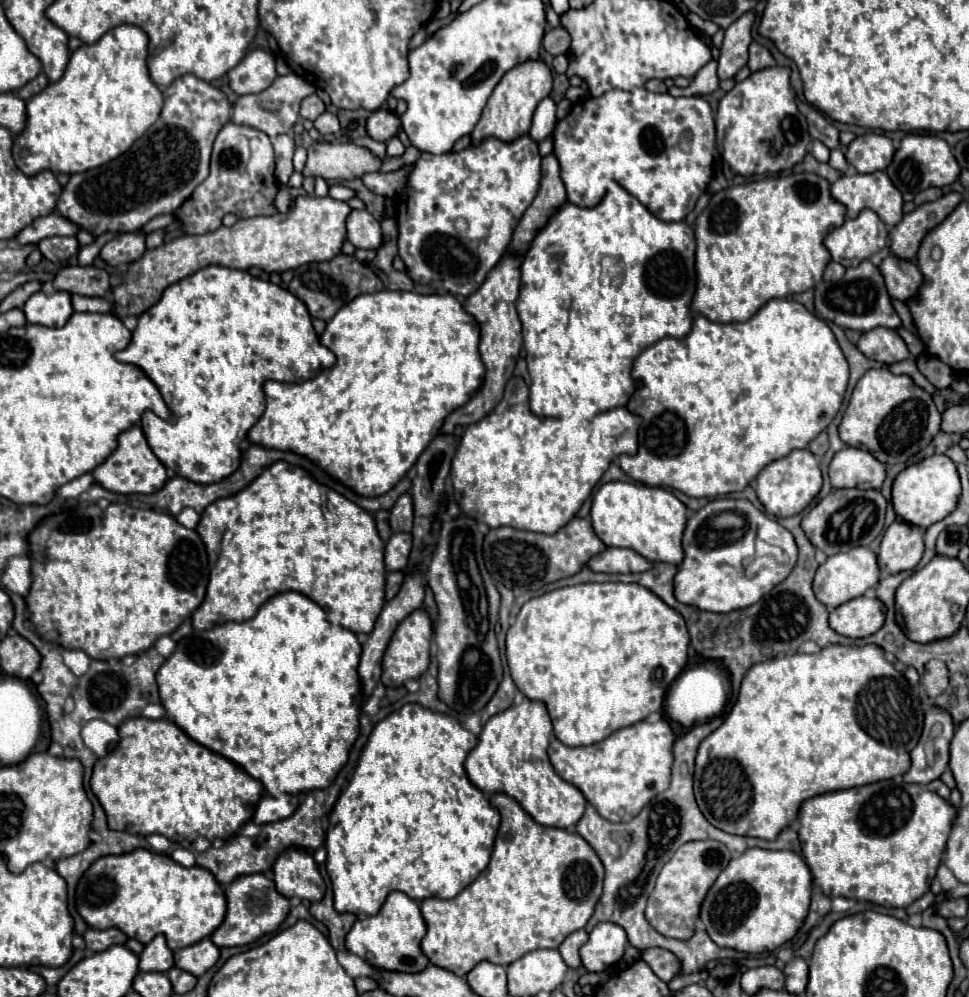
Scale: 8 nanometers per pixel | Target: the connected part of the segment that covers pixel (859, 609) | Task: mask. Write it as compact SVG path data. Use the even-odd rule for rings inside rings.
M858 596L830 612L830 628L848 638L864 638L884 624L882 602L878 598Z

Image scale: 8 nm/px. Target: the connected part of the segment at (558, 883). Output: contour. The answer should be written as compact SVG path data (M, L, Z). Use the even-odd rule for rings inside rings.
M494 794L490 804L500 812L502 824L498 828L488 868L454 900L426 898L420 904L428 928L420 948L430 964L446 968L456 976L466 976L482 960L508 966L526 952L538 948L558 948L568 934L586 926L602 894L604 866L596 852L576 832L536 824L520 808L520 804L506 794Z

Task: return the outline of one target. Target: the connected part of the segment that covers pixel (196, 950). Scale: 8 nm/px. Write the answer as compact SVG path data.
M204 938L192 946L186 946L182 950L174 952L174 966L178 966L184 972L190 972L192 976L202 976L208 968L212 968L218 962L220 950L210 942L210 938Z

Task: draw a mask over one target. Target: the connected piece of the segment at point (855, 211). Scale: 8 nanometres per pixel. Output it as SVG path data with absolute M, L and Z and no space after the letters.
M882 170L872 172L872 174L858 174L858 172L856 174L844 174L830 186L830 192L832 192L832 198L836 202L846 206L848 218L856 218L860 214L860 210L870 208L888 226L894 226L902 220L902 194L898 192L898 188L890 182L886 172L882 172Z

